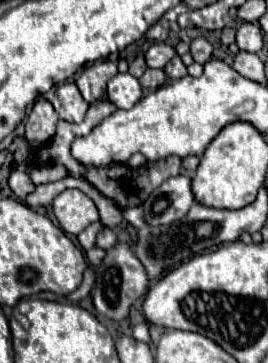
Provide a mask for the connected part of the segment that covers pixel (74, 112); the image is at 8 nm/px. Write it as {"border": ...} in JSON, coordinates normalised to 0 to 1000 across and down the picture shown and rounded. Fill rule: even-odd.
{"border":[[[272,223],[220,234],[198,256],[190,284],[220,322],[243,333],[265,333],[265,339],[302,339],[332,300],[332,284],[317,284],[317,273],[302,273],[302,256],[287,251],[287,234]]]}

